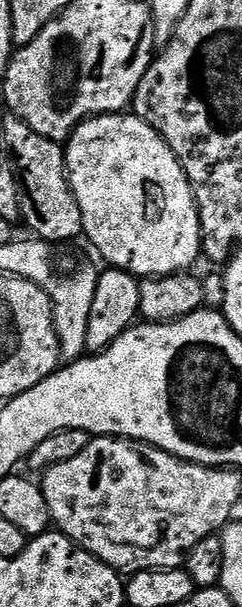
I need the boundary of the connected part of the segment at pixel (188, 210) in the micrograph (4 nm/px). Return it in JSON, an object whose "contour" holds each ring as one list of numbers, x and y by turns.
{"contour":[[133,112,98,114,95,118,86,119,85,122,75,128,65,143,64,149,66,152,66,172,70,176,70,187,76,196,76,204,80,204,85,241,90,241,98,249,98,254,106,261,107,267,115,270,127,270,129,274,133,274,142,280,163,278,165,274,180,274,191,269,190,265,202,254,202,229,198,219,198,206,194,202,194,193,189,180,186,178,184,168,178,157,172,152,172,148,168,148,165,140,143,118,139,118]]}

